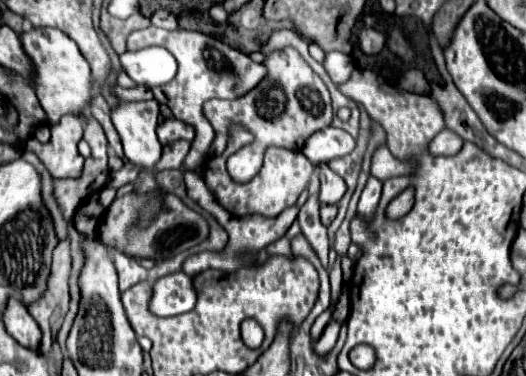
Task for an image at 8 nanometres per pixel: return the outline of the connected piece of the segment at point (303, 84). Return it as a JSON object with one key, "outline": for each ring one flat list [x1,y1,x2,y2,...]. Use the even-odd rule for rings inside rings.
{"outline":[[284,47,280,51,268,53,262,65,268,73,250,93,234,101,204,103,204,115,208,121,212,121,212,127,216,131,216,139,212,143,214,153,222,153,226,149,232,125,244,125,244,129,250,131,258,141,264,141,264,147,276,145,292,151,302,149,312,133,330,125,334,117,330,93,322,79,310,69,310,65,294,47]]}

